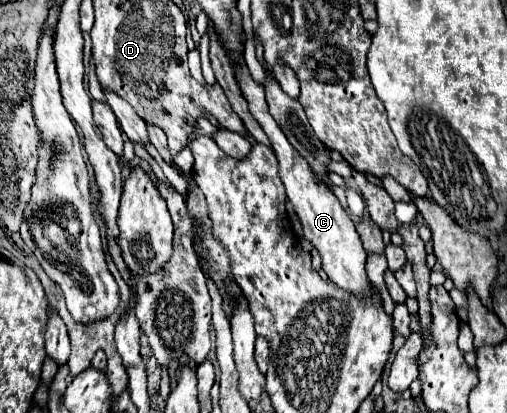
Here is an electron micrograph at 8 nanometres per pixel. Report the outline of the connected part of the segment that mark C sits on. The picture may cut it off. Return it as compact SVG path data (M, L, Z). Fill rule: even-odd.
M239 58L235 64L235 80L243 92L243 98L249 104L249 112L251 116L259 122L259 126L263 128L263 132L267 134L273 152L277 156L279 162L279 178L285 184L285 192L287 192L287 200L293 204L295 214L303 226L303 234L307 240L311 240L311 244L319 250L321 260L323 260L323 270L327 272L329 280L335 282L339 288L349 290L351 294L357 294L357 298L363 298L371 292L371 284L365 272L365 258L367 252L361 244L359 234L355 232L355 224L351 222L349 214L341 208L337 196L329 190L329 186L321 180L317 180L317 176L313 174L311 166L307 164L307 160L287 142L285 134L281 132L281 128L277 126L277 122L271 118L271 114L267 112L267 102L265 102L265 90L259 82L255 82L243 62L243 58Z

